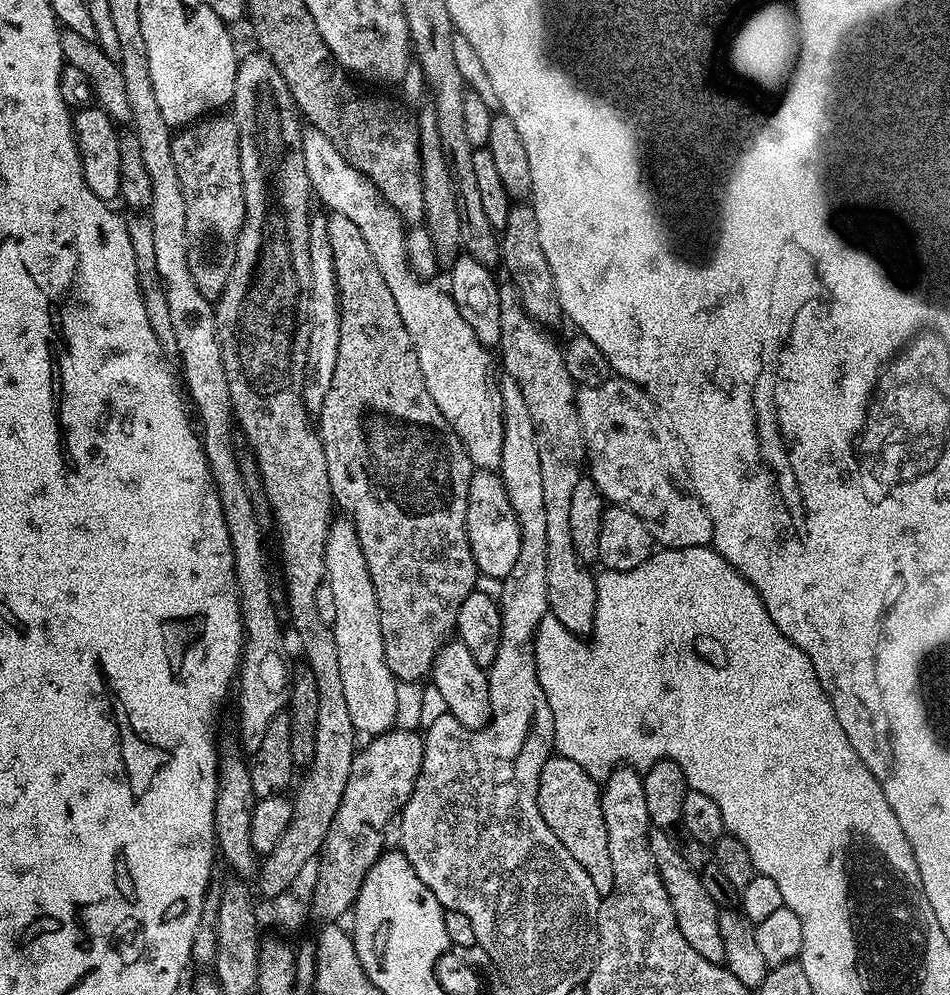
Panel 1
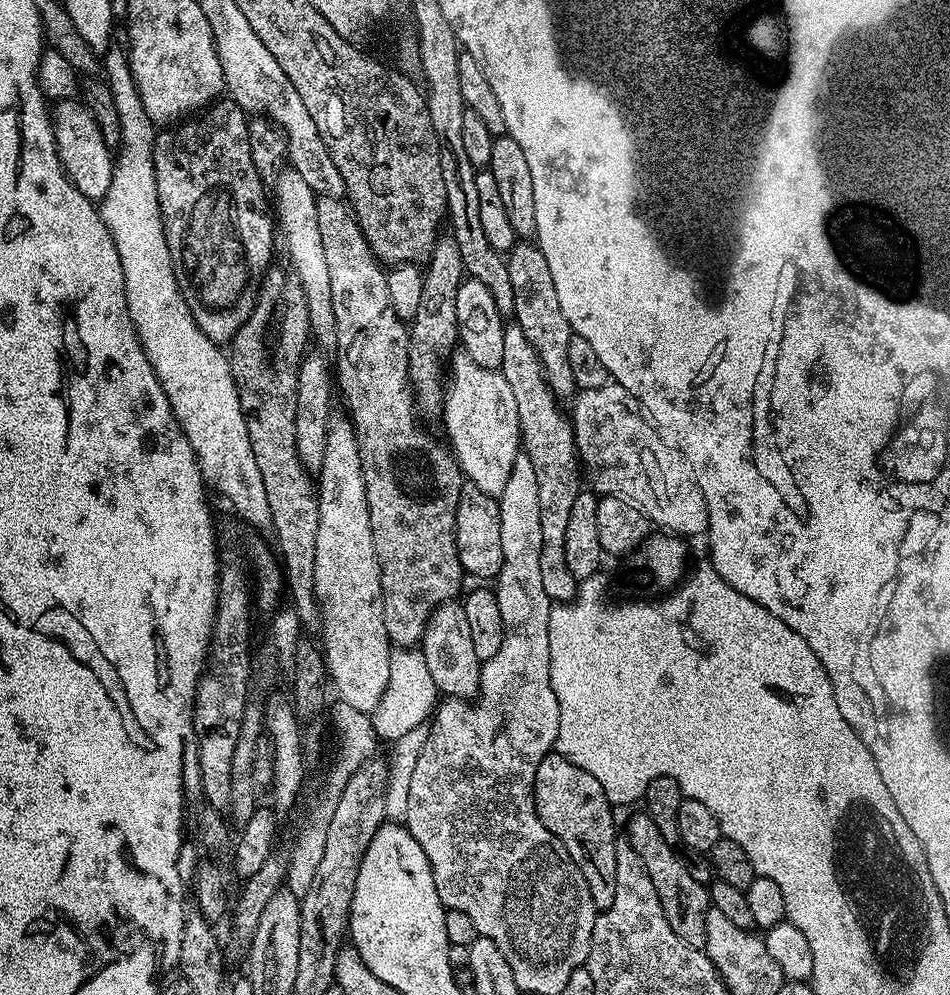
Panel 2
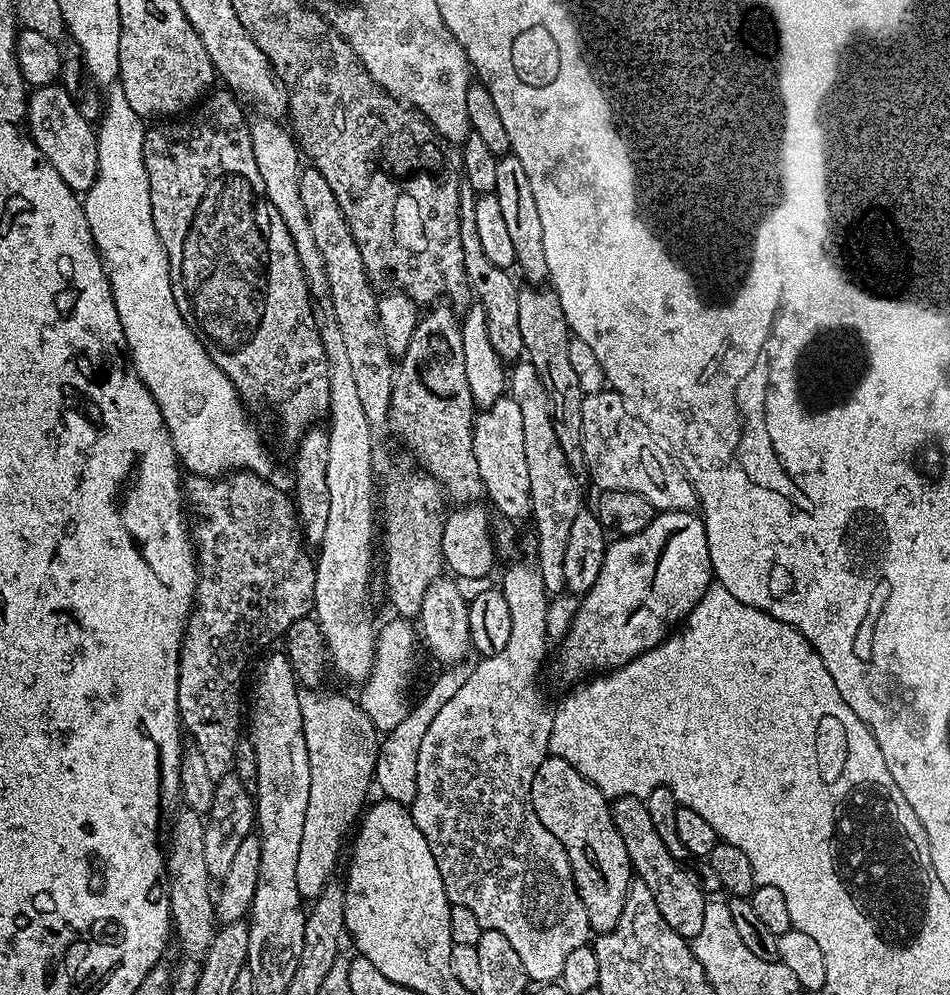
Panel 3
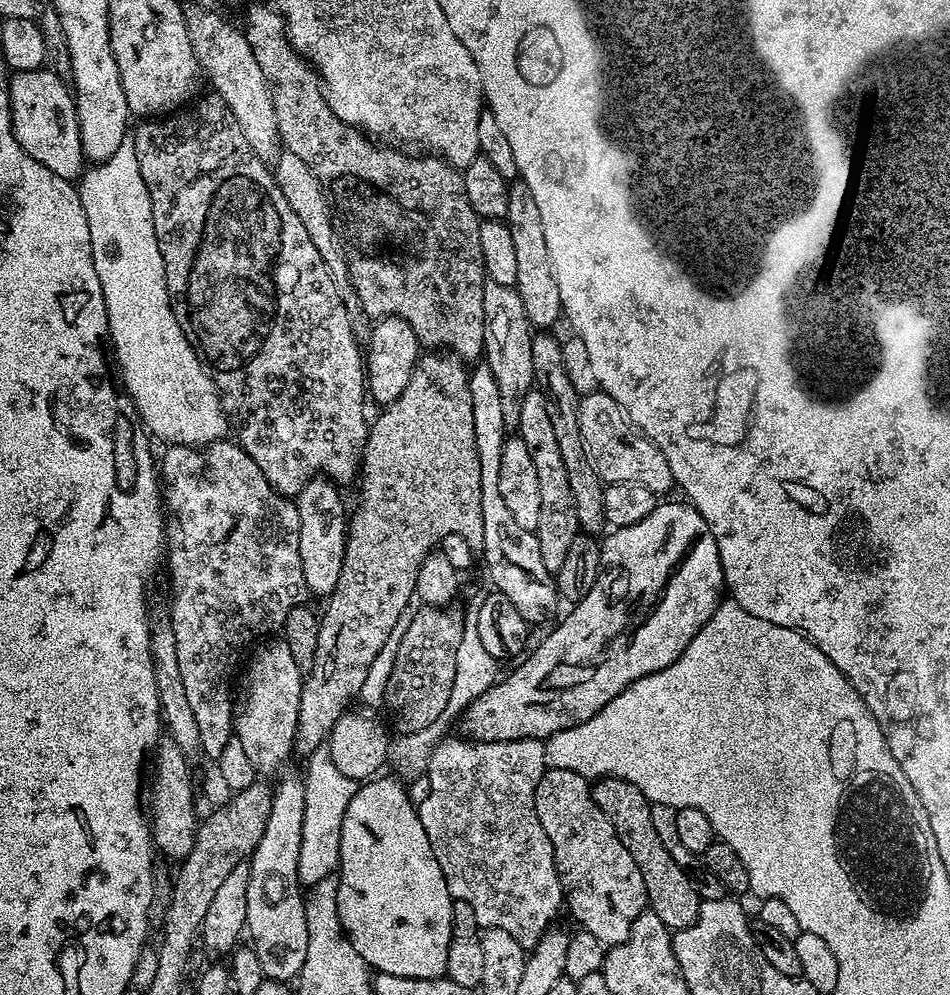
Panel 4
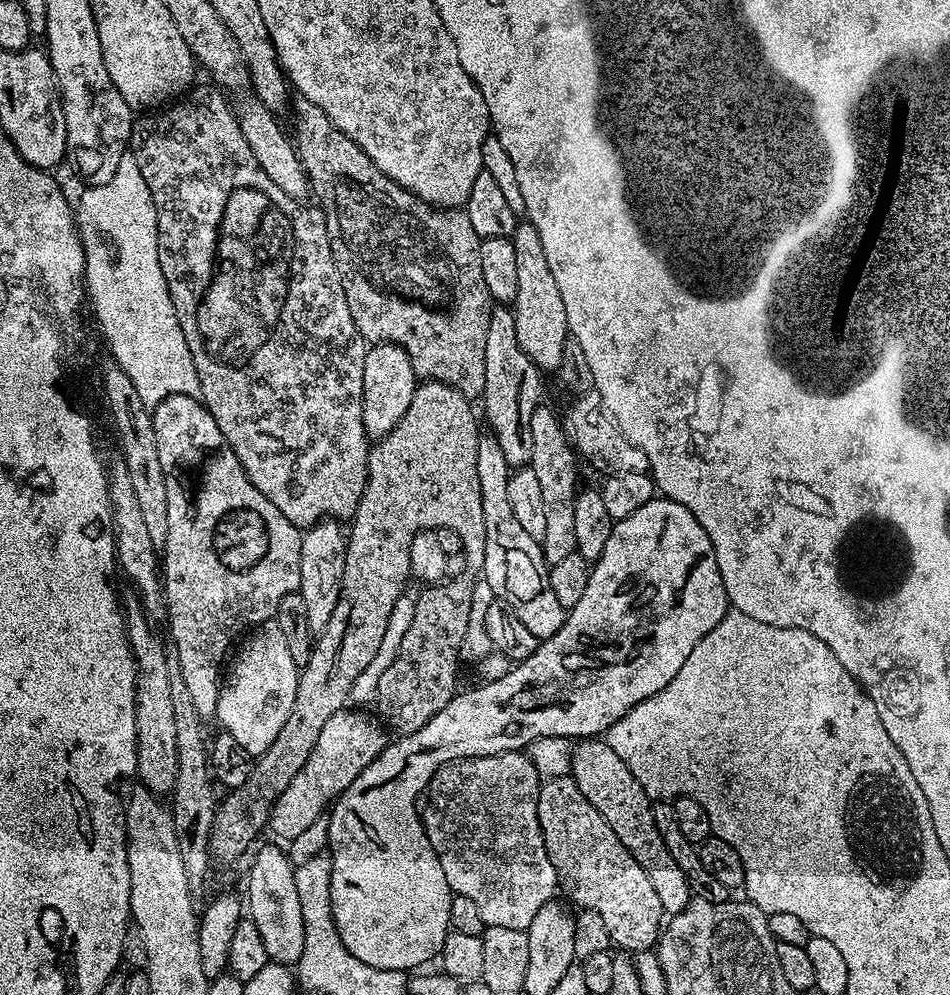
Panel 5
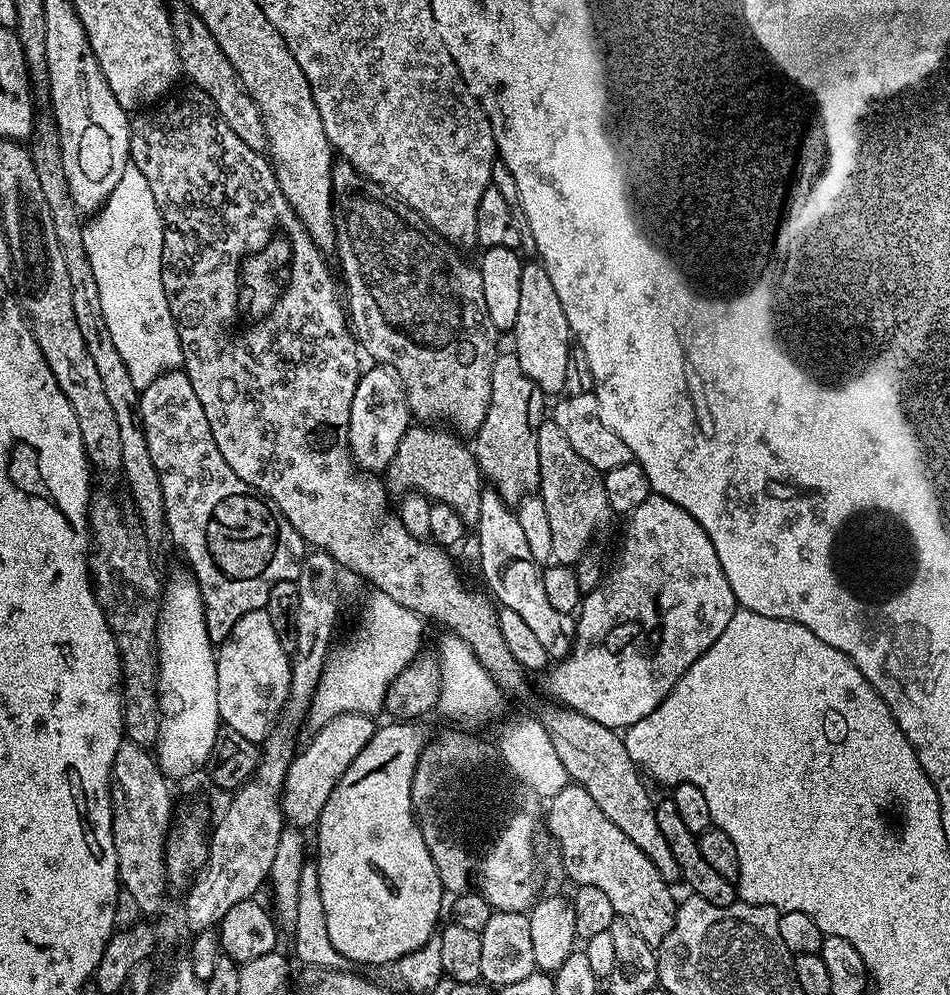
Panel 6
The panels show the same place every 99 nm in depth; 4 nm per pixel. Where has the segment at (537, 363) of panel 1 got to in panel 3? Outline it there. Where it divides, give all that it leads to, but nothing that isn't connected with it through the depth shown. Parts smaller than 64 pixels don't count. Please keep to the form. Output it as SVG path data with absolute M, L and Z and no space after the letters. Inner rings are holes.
M516 362L511 365L508 372L507 391L514 402L518 402L518 410L522 410L522 434L526 449L526 467L530 470L530 498L532 511L530 520L536 523L536 560L534 567L540 572L542 586L550 594L560 594L566 589L566 574L564 572L566 559L566 538L570 535L570 526L574 518L582 510L580 504L580 488L576 485L578 476L567 465L566 457L558 444L557 435L551 421L550 398L548 391L542 384L542 378L534 366L529 362Z

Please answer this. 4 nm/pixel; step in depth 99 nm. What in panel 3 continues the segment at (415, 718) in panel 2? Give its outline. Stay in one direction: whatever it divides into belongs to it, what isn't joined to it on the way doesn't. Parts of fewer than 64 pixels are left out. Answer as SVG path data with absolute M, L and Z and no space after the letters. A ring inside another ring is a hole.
M391 617L385 625L382 624L377 631L376 652L374 666L371 674L367 677L359 689L358 703L361 709L371 718L379 733L385 734L396 728L409 712L407 705L402 706L402 686L408 678L410 668L416 664L416 644L418 648L418 634L415 625L405 617Z

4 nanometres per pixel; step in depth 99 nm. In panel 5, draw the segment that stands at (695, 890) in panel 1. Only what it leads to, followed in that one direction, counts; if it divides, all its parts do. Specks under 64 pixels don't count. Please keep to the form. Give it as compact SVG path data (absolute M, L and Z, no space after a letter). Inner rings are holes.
M584 738L580 744L571 749L572 757L571 777L578 790L586 797L586 802L610 822L610 830L618 834L618 842L634 854L634 862L646 870L646 878L650 878L654 891L662 901L662 910L669 916L677 916L684 910L692 899L692 888L688 885L686 874L682 874L682 866L674 862L674 854L666 850L666 842L662 842L662 834L658 834L658 826L654 822L654 801L642 790L638 778L630 774L630 766L610 750L607 739Z

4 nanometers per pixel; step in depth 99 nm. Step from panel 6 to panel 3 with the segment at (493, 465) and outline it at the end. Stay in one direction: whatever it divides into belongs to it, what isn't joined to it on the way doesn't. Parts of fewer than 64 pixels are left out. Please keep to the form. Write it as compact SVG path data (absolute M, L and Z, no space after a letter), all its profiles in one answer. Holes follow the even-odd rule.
M467 186L461 187L460 229L462 230L464 273L468 279L469 289L474 293L482 310L486 310L486 327L494 350L498 350L498 354L504 361L516 362L525 355L521 327L518 326L518 298L521 289L516 286L517 277L509 269L494 266L494 262L490 262L490 258L486 258L486 253L482 251L482 242L478 239L478 225L474 222L475 205L476 196L472 189Z

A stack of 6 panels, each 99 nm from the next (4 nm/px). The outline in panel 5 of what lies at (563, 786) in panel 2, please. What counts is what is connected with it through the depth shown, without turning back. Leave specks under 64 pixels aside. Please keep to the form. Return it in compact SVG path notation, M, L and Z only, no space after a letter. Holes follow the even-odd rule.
M571 775L555 776L552 780L544 780L538 794L538 822L542 826L542 838L546 846L546 854L554 866L556 883L561 893L565 892L576 903L577 909L589 908L594 914L602 917L606 926L606 934L617 949L628 954L646 952L655 949L660 938L662 925L666 920L666 913L662 910L662 901L654 891L650 878L646 878L646 870L634 862L634 854L618 842L618 834L610 830L610 822L586 802L582 790L572 780Z

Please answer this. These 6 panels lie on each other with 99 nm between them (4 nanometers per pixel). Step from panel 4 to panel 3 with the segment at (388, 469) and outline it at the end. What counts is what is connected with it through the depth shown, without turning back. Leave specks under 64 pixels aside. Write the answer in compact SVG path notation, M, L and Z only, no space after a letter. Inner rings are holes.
M444 302L425 312L428 313L417 319L414 334L410 334L406 354L399 357L386 428L412 451L411 459L440 483L453 505L470 504L484 496L484 483L478 474L478 460L474 458L474 405L466 383L460 320Z

